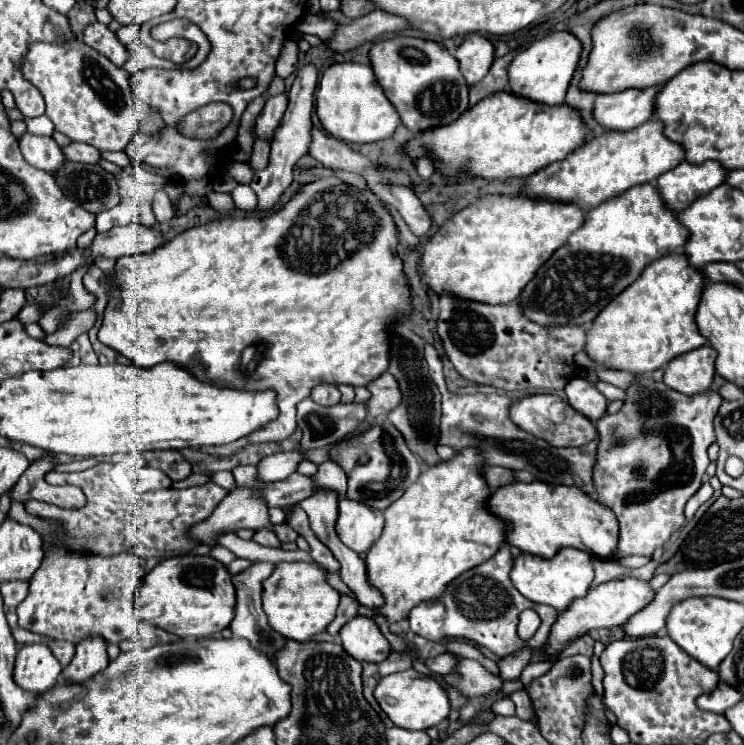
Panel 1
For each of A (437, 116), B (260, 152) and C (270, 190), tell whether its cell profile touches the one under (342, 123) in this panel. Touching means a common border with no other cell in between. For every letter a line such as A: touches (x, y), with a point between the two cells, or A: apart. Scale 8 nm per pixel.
A: touches (384, 93)
B: apart
C: touches (315, 88)

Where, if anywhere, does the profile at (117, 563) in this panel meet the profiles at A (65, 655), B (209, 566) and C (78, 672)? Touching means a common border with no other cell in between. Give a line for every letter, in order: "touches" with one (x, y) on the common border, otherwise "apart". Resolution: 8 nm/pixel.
A: touches (64, 640)
B: touches (146, 620)
C: touches (93, 636)

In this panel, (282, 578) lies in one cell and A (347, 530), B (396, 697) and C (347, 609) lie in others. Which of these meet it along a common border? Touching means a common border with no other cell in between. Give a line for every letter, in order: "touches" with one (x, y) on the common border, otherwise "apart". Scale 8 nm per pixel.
A: apart
B: apart
C: touches (335, 613)

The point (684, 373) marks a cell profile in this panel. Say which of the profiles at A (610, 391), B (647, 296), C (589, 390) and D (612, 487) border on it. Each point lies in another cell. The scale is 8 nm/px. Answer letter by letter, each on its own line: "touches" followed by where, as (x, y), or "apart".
A: apart
B: touches (685, 352)
C: apart
D: touches (683, 393)

